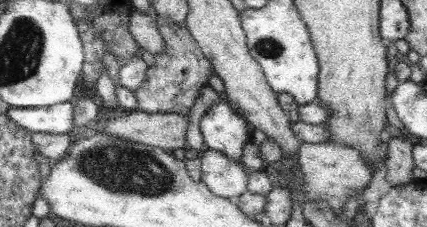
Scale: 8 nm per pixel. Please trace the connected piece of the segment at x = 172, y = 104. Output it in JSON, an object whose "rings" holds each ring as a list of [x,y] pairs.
{"rings":[[[153,16],[157,31],[163,40],[162,50],[154,54],[154,64],[146,68],[146,78],[133,91],[136,110],[144,113],[178,113],[187,115],[194,105],[201,87],[207,85],[208,76],[213,73],[211,62],[204,57],[194,38],[188,33],[183,22],[173,22],[168,18]]]}

